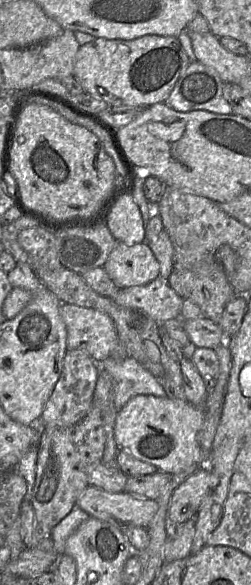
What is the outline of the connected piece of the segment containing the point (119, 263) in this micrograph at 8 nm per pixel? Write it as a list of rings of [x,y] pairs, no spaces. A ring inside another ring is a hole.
[[[118,242],[103,268],[119,288],[144,285],[160,275],[159,262],[144,242],[134,245]]]

